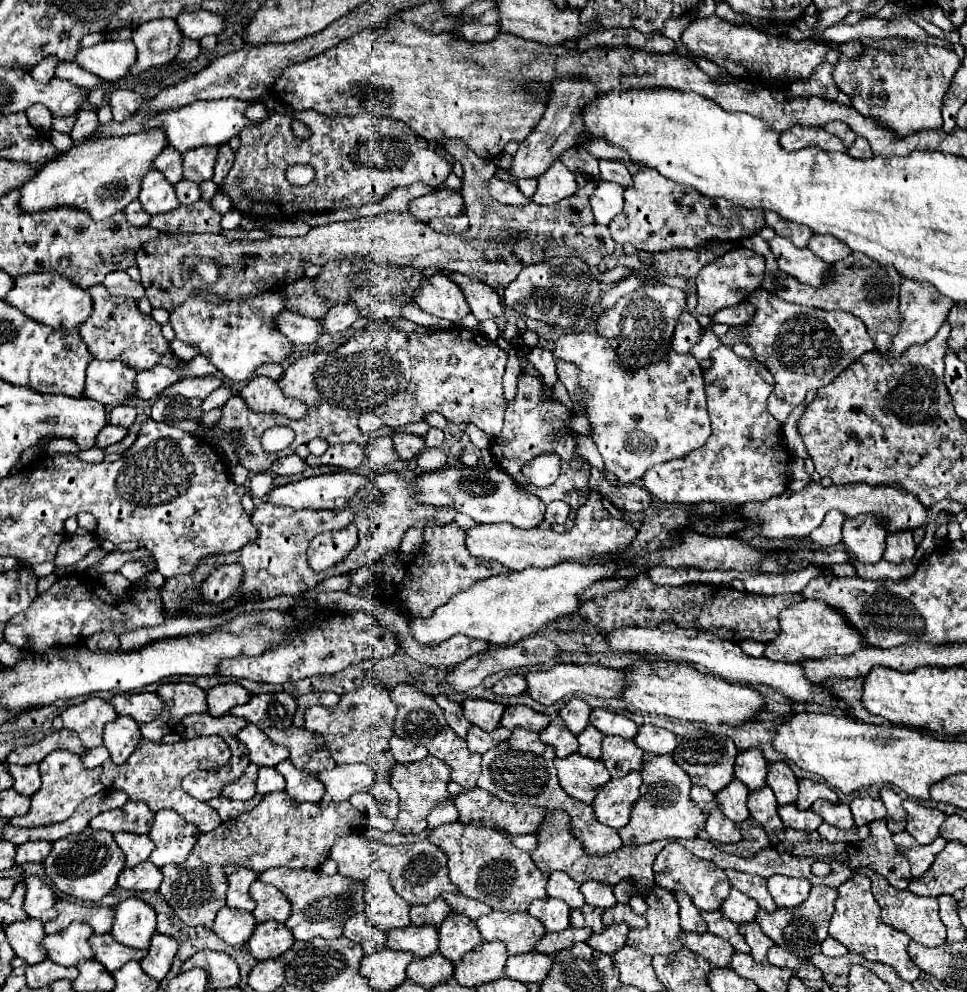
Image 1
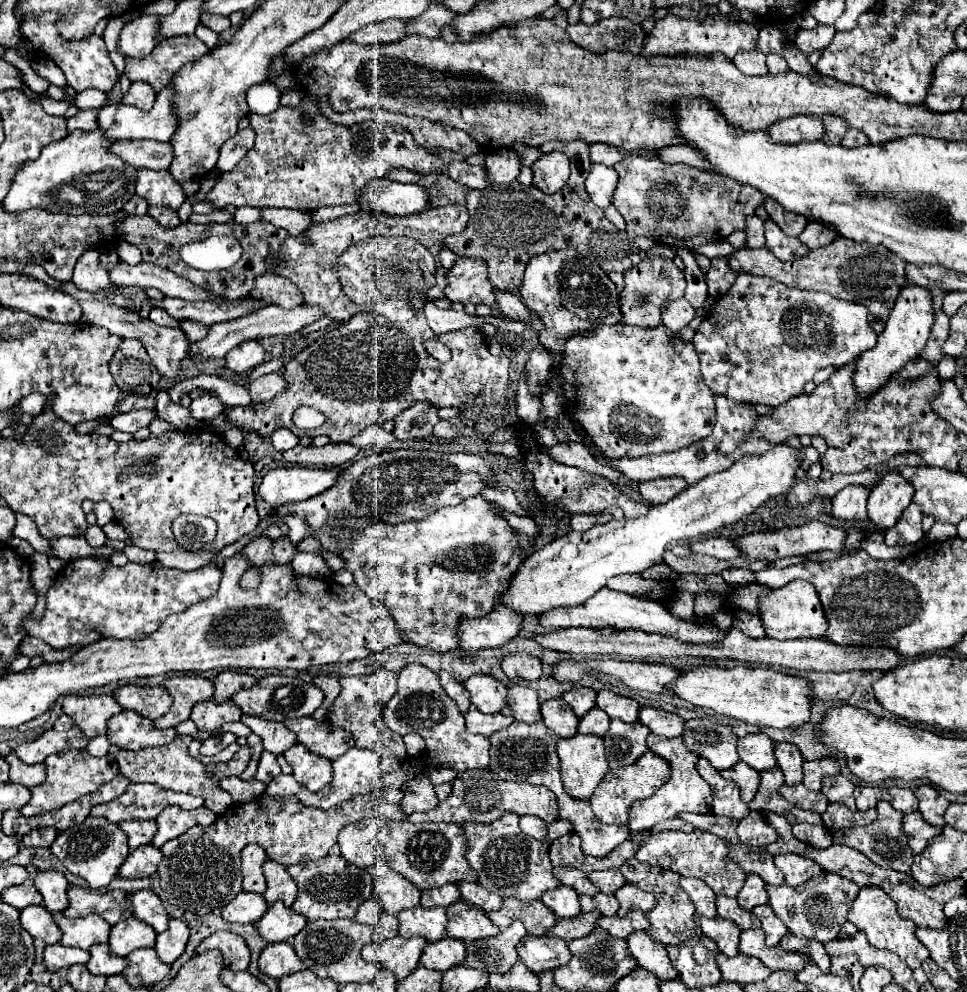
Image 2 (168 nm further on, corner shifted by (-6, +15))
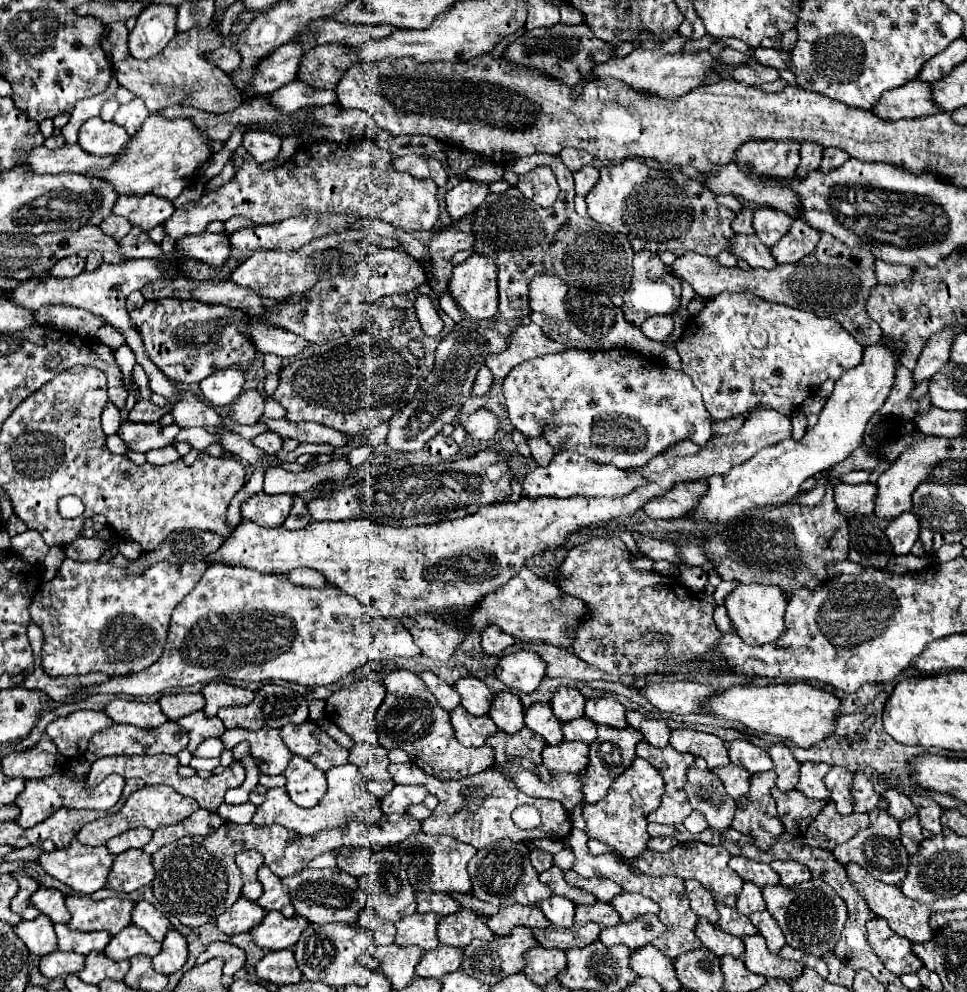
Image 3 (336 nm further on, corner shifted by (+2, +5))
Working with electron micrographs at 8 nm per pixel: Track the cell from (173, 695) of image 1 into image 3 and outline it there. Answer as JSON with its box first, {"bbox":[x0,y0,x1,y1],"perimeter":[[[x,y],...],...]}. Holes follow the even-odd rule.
{"bbox":[160,694,206,722],"perimeter":[[[164,694],[160,698],[162,712],[172,722],[176,722],[182,716],[188,716],[192,712],[202,710],[204,704],[206,704],[206,700],[202,694]]]}

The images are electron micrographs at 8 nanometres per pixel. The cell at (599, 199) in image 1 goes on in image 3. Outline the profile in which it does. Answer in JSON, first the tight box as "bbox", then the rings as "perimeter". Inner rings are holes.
{"bbox":[574,166,598,196],"perimeter":[[[582,166],[582,170],[574,172],[574,188],[576,196],[586,196],[594,184],[598,182],[598,168],[596,166]]]}

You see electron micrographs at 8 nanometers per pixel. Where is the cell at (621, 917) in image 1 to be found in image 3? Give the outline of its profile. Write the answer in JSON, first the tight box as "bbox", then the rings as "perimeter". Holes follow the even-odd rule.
{"bbox":[610,892,660,922],"perimeter":[[[628,892],[618,894],[610,904],[618,910],[622,922],[634,920],[642,914],[658,914],[658,910],[660,910],[656,906],[656,902],[652,902],[650,898],[646,898],[642,894],[628,894]]]}

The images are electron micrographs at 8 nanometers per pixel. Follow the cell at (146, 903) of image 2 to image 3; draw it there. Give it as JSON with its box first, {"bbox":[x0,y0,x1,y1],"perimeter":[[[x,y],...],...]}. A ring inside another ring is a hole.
{"bbox":[132,900,170,942],"perimeter":[[[142,900],[142,902],[138,902],[134,906],[134,910],[132,910],[132,922],[138,928],[146,930],[158,942],[162,942],[164,936],[166,936],[166,932],[170,930],[170,920],[160,910],[156,910],[154,904],[150,904],[146,900]]]}

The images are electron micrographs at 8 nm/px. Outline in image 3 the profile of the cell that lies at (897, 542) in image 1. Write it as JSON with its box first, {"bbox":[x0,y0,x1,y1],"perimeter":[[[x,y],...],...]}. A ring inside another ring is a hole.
{"bbox":[886,512,920,554],"perimeter":[[[912,512],[900,514],[900,518],[894,518],[886,528],[886,536],[896,554],[908,554],[914,542],[918,540],[918,532],[920,524]]]}

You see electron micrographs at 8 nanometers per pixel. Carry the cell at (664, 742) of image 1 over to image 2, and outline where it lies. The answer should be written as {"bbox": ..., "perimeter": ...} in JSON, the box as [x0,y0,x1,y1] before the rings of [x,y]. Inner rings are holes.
{"bbox":[640,708,684,738],"perimeter":[[[640,708],[640,724],[648,726],[650,732],[664,736],[664,738],[676,738],[684,730],[684,718],[672,712],[656,710],[656,708]]]}

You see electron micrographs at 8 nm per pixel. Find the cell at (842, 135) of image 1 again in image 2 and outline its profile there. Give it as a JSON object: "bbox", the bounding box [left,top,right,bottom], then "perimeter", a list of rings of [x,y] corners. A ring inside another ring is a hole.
{"bbox":[822,116,850,144],"perimeter":[[[822,116],[822,122],[826,126],[824,140],[828,140],[828,144],[840,144],[842,136],[850,128],[850,124],[846,124],[846,120],[840,120],[840,116]]]}

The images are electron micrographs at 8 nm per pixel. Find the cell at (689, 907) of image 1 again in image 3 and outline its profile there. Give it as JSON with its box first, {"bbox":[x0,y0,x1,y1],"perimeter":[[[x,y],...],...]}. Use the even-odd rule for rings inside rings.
{"bbox":[686,880,718,924],"perimeter":[[[686,880],[686,892],[688,892],[688,898],[690,898],[692,910],[700,918],[706,918],[708,922],[716,924],[718,914],[716,914],[716,902],[714,902],[712,894],[708,894],[708,890],[696,880]]]}

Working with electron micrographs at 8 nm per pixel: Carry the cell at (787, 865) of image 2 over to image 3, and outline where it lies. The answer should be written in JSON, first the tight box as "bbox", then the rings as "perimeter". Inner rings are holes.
{"bbox":[770,860,812,886],"perimeter":[[[776,860],[776,862],[772,862],[770,866],[778,872],[778,876],[780,876],[780,880],[782,880],[784,886],[796,886],[796,884],[800,884],[800,882],[812,878],[810,870],[808,870],[804,864],[800,864],[800,862]]]}

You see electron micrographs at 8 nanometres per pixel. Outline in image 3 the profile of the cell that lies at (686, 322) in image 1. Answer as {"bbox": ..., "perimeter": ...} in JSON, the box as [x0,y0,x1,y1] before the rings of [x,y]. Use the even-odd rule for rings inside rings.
{"bbox":[640,314,674,342],"perimeter":[[[670,314],[668,316],[650,316],[640,326],[642,334],[650,340],[656,340],[656,342],[664,340],[672,332],[672,328],[674,328],[674,318]]]}

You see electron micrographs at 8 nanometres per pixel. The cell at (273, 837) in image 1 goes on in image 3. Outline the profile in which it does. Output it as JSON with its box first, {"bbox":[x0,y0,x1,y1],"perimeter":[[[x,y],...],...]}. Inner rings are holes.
{"bbox":[152,814,420,926],"perimeter":[[[392,814],[382,816],[378,824],[366,826],[352,822],[340,830],[328,830],[312,838],[298,838],[296,834],[290,834],[284,826],[256,826],[256,824],[232,824],[224,822],[214,834],[202,838],[202,836],[186,836],[172,844],[166,844],[160,848],[154,858],[156,878],[152,882],[152,890],[156,900],[160,902],[160,910],[164,914],[176,914],[178,920],[186,926],[202,926],[210,922],[212,918],[220,916],[224,910],[228,910],[236,898],[240,896],[240,870],[234,864],[234,856],[242,850],[258,850],[264,856],[264,862],[276,876],[288,876],[296,874],[298,870],[306,868],[306,862],[312,860],[318,854],[332,852],[338,846],[394,846],[410,838],[412,834],[420,834],[420,822],[414,820],[410,814]],[[156,888],[164,888],[162,896],[158,896]]]}

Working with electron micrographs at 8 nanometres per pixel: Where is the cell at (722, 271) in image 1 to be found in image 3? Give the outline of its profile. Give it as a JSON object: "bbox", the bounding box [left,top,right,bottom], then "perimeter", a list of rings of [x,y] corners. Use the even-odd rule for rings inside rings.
{"bbox":[732,206,754,234],"perimeter":[[[744,206],[744,208],[736,214],[736,218],[734,218],[734,222],[732,222],[732,230],[734,230],[734,232],[744,232],[744,234],[754,234],[752,214],[754,214],[754,210],[748,208],[748,206]]]}

